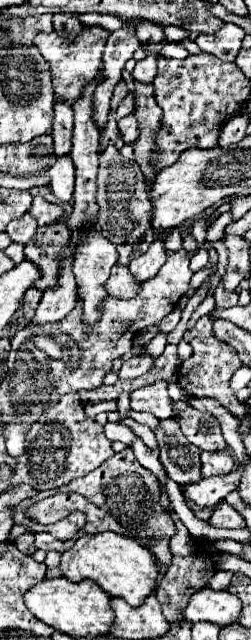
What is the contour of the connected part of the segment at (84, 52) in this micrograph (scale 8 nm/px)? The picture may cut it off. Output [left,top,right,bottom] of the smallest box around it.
[34,26,110,104]

